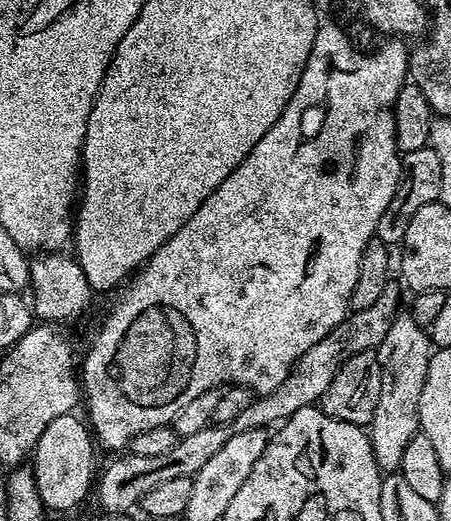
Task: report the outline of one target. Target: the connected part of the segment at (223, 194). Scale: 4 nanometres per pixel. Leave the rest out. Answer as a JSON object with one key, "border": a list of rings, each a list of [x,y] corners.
{"border":[[[319,24],[308,63],[300,75],[300,83],[292,99],[288,99],[280,119],[272,123],[264,139],[248,151],[232,175],[210,192],[196,215],[192,215],[192,219],[188,219],[188,223],[184,223],[184,227],[180,227],[180,231],[176,231],[176,235],[172,235],[168,243],[159,247],[149,261],[133,274],[132,280],[121,290],[122,298],[115,303],[102,330],[95,335],[86,353],[86,362],[80,365],[80,385],[84,390],[84,405],[86,401],[86,409],[90,412],[88,425],[101,448],[103,445],[106,449],[118,449],[114,451],[125,450],[130,439],[140,431],[148,431],[157,425],[170,425],[180,409],[192,399],[219,387],[241,387],[249,389],[254,395],[276,391],[276,387],[288,379],[300,355],[304,355],[308,347],[320,343],[320,339],[324,339],[324,335],[332,332],[351,312],[352,291],[356,287],[356,275],[360,275],[360,255],[364,255],[366,244],[375,240],[376,223],[380,223],[380,215],[384,215],[388,203],[392,203],[392,195],[402,177],[402,158],[394,134],[394,104],[396,95],[400,95],[400,87],[407,84],[410,59],[405,40],[386,39],[375,53],[361,53],[354,49],[349,35],[340,26],[328,24]]]}

